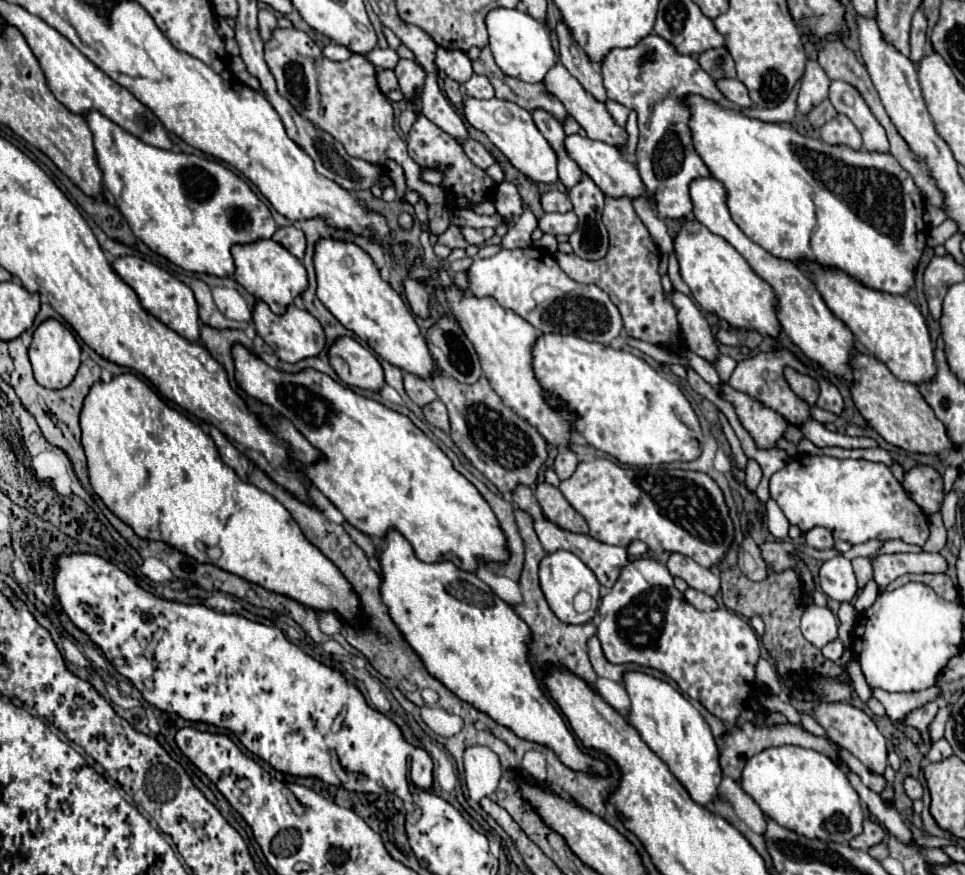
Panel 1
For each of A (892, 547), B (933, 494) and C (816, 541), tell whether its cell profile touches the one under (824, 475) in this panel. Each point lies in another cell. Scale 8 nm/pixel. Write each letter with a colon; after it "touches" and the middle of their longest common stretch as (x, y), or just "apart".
A: touches (902, 541)
B: touches (913, 500)
C: touches (823, 527)

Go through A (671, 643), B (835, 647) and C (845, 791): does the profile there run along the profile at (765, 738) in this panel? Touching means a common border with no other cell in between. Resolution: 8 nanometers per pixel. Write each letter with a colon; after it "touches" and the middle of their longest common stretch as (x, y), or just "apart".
A: touches (758, 725)
B: apart
C: touches (784, 745)

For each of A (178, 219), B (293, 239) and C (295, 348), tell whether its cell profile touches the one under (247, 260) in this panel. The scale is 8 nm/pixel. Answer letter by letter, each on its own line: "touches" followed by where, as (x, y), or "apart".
A: touches (243, 244)
B: touches (286, 249)
C: touches (271, 310)

